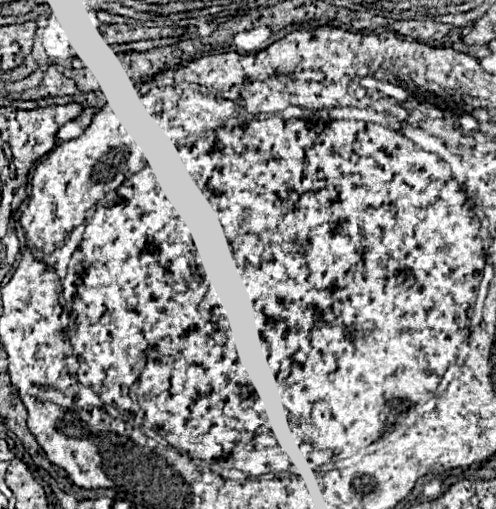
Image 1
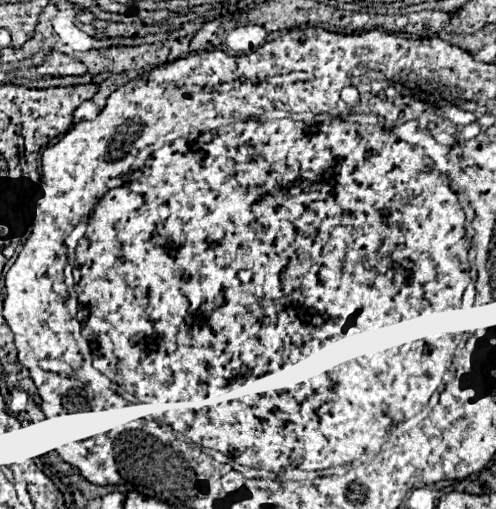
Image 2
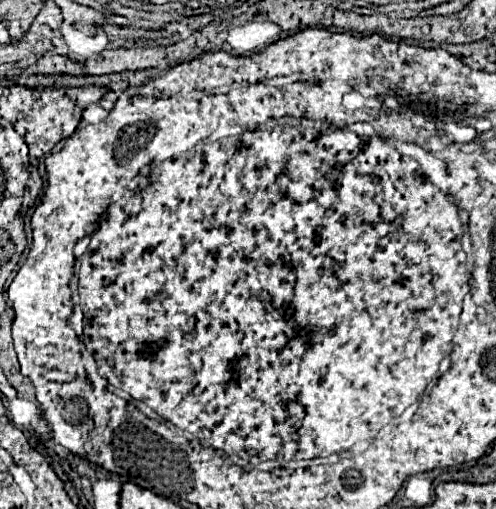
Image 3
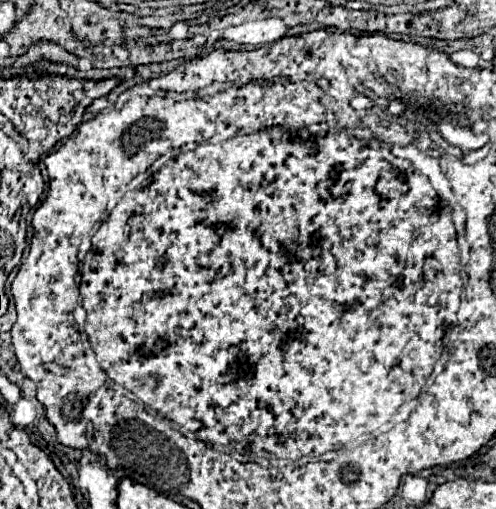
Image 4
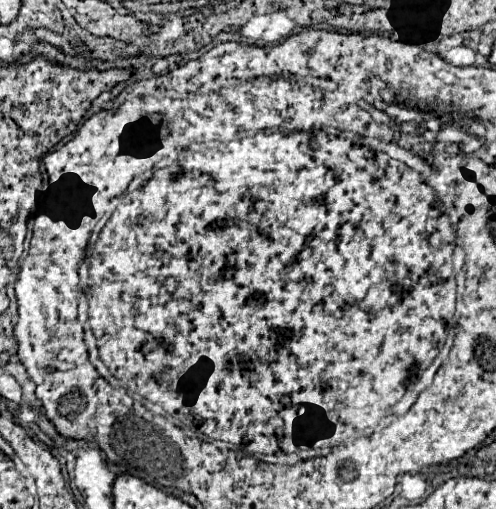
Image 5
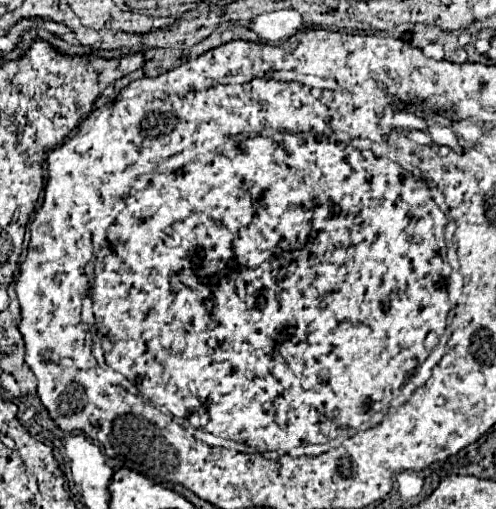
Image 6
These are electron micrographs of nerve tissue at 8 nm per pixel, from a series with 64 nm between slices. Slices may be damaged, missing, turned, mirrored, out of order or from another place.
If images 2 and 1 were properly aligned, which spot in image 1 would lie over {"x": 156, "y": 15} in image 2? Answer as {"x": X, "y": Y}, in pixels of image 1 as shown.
{"x": 168, "y": 15}

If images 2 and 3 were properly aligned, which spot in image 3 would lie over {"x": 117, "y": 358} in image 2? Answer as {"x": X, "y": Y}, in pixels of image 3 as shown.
{"x": 119, "y": 366}

